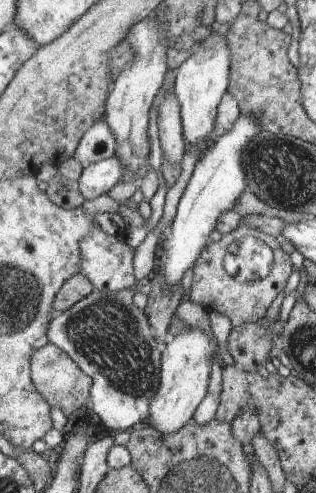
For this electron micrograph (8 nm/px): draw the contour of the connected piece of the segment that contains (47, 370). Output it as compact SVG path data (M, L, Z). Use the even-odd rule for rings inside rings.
M49 343L32 356L31 366L35 388L42 394L42 398L50 402L50 407L60 408L65 417L74 414L76 410L83 410L82 406L91 397L93 381L80 369L72 356L64 352L60 346Z

